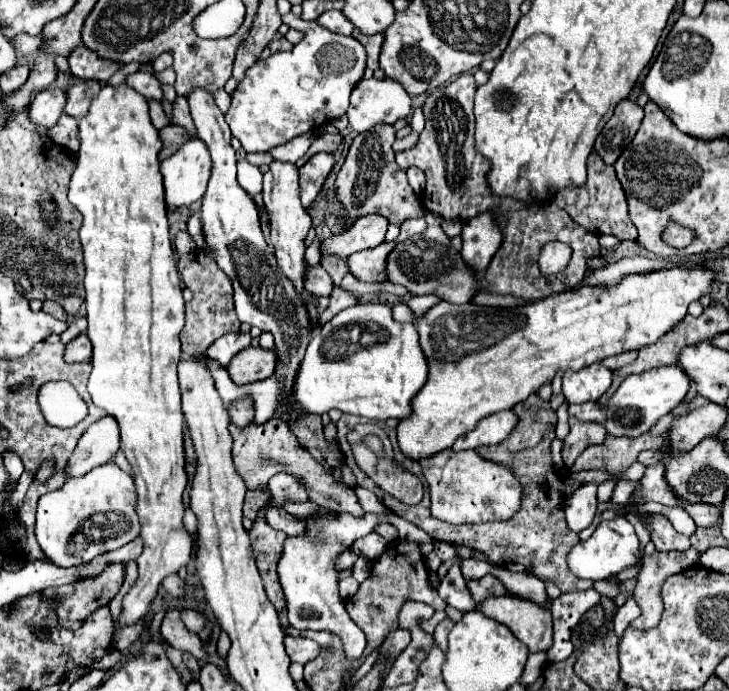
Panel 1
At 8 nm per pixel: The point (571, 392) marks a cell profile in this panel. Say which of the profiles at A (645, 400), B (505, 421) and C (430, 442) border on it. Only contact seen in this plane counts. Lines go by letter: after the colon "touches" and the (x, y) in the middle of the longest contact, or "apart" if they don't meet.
A: touches (583, 402)
B: apart
C: touches (582, 367)

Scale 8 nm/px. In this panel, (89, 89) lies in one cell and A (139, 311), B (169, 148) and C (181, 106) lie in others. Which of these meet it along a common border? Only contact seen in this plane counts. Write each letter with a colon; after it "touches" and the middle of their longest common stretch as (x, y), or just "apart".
A: touches (90, 103)
B: apart
C: apart

